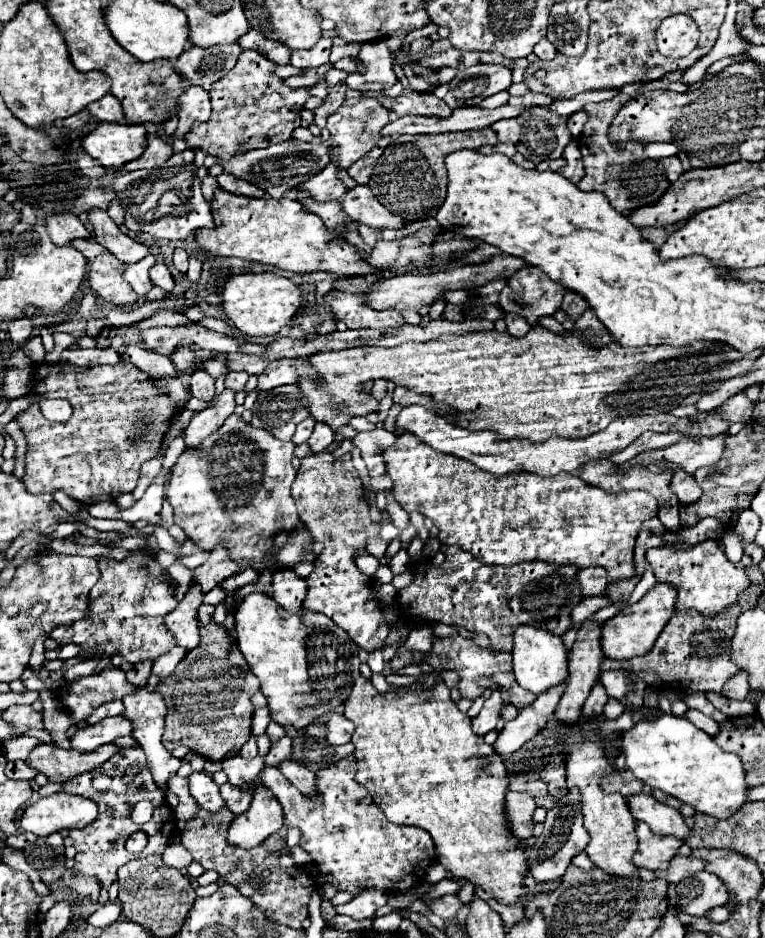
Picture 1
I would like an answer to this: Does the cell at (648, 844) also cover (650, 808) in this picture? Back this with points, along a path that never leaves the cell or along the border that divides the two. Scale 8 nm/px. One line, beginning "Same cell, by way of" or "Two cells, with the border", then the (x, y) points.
Two cells, with the border (636, 821), (647, 824), (655, 834), (674, 836), (682, 841)

